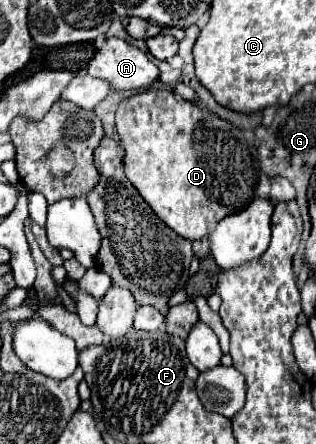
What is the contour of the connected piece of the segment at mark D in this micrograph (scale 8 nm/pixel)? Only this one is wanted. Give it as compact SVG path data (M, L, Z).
M145 89L121 101L117 107L115 125L121 139L119 145L123 149L123 171L127 179L137 187L139 195L147 205L151 205L155 215L177 235L197 241L207 235L207 221L221 221L229 213L239 213L255 199L261 177L255 145L243 129L217 117L203 105L187 101L167 89Z

